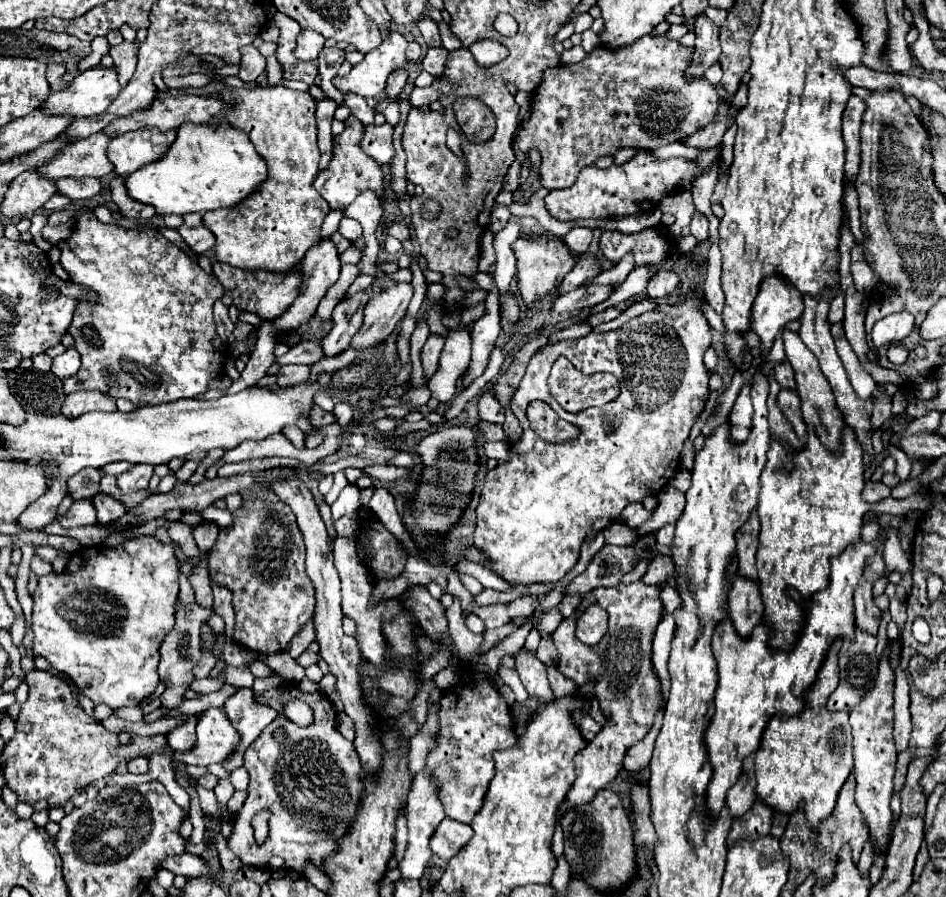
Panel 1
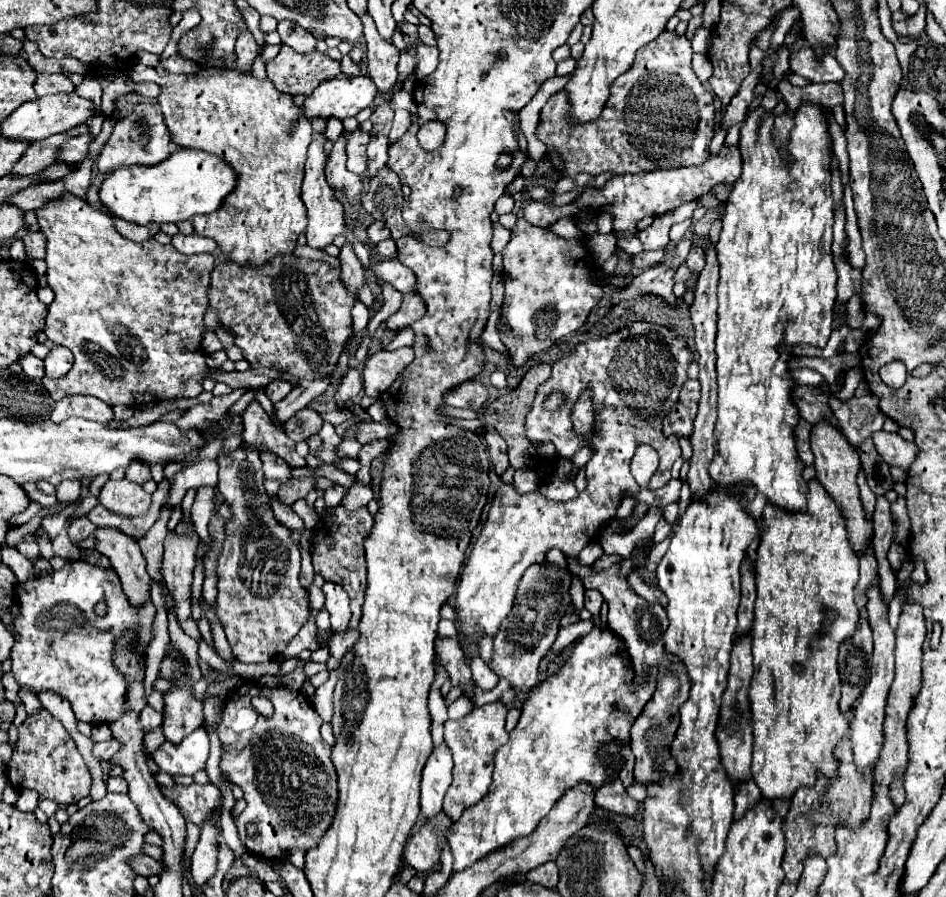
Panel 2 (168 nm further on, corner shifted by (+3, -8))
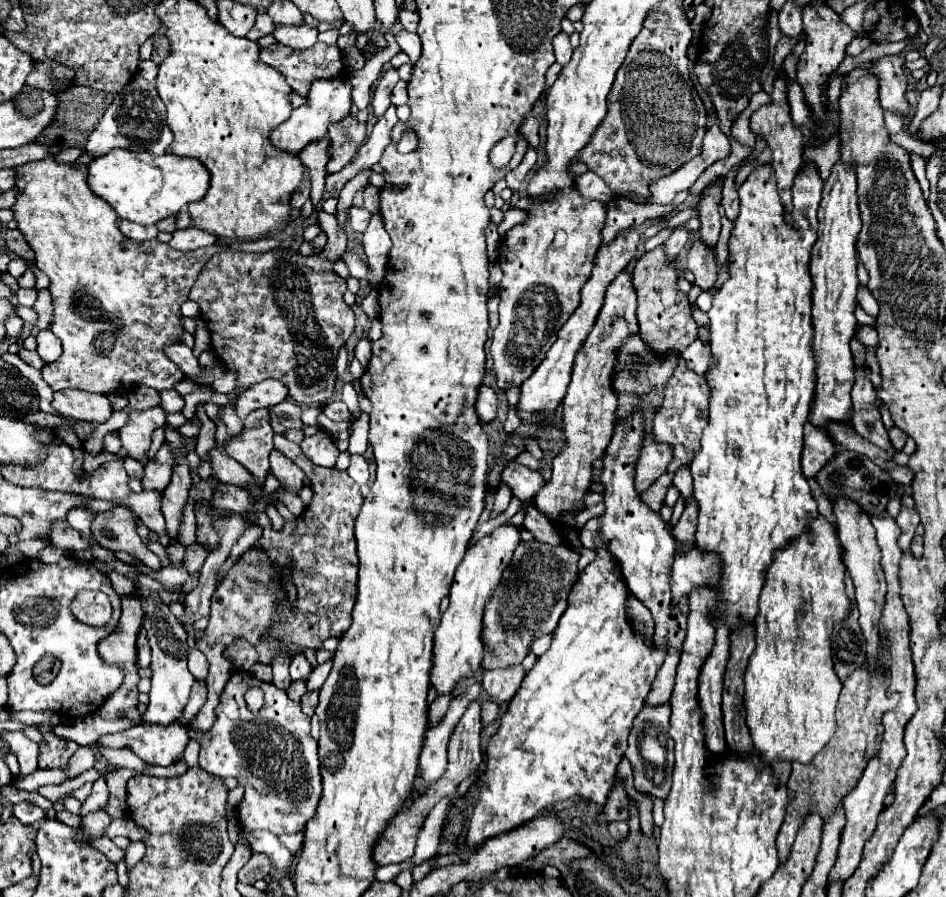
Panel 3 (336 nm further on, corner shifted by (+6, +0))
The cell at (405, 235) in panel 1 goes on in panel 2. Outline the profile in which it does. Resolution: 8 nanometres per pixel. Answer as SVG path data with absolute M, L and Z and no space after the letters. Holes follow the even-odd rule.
M374 220L370 226L368 226L368 238L372 244L378 244L382 242L384 238L390 238L390 230L382 224L382 220Z

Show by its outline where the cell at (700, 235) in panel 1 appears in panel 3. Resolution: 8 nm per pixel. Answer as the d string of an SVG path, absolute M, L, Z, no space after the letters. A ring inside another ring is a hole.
M695 242L691 246L689 256L687 256L687 268L693 272L695 282L703 290L709 290L715 284L715 280L717 280L713 250L707 248L703 242Z

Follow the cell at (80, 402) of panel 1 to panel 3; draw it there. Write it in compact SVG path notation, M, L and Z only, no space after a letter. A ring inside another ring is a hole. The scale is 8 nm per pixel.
M61 390L55 392L53 400L55 410L61 416L73 418L73 420L87 420L87 422L107 422L113 414L111 402L103 394L91 394L87 390Z

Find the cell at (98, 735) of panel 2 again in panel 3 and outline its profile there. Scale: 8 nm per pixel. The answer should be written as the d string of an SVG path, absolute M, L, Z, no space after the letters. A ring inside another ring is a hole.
M173 722L169 726L131 726L119 734L105 734L97 742L107 748L131 748L147 764L171 766L183 758L189 740L187 726Z

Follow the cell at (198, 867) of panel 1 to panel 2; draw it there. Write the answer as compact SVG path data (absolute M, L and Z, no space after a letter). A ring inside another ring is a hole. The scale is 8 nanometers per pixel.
M146 854L134 856L130 860L130 864L132 864L134 872L140 874L140 876L150 876L150 874L156 874L160 870L160 862L154 860L154 858L150 858L150 856L146 856Z

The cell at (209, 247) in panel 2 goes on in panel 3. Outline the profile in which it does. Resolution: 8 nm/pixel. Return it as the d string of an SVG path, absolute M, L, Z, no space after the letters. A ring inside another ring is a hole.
M187 226L183 230L175 230L173 232L173 238L169 242L171 248L175 250L195 250L195 248L203 248L203 246L211 246L217 242L217 236L215 234L209 234L201 228L195 228L195 226Z

